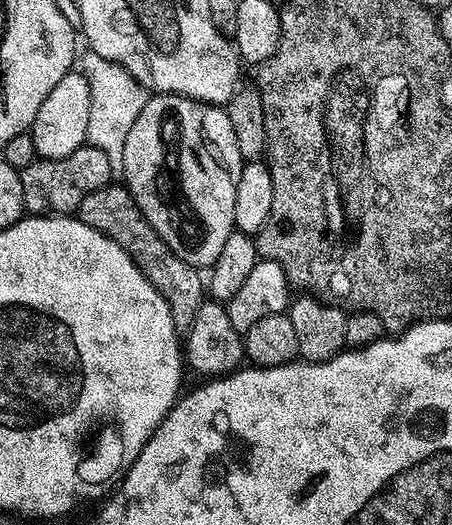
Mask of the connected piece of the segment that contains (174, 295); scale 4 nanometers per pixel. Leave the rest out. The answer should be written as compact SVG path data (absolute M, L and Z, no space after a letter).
M110 183L91 191L83 203L79 203L75 214L78 221L87 223L87 227L95 227L95 231L107 234L143 271L143 275L163 295L167 307L171 311L171 319L177 324L178 330L188 329L191 319L195 319L195 311L207 293L207 285L203 280L203 273L198 266L187 263L163 243L163 239L147 223L143 211L135 203L133 194L121 183Z

